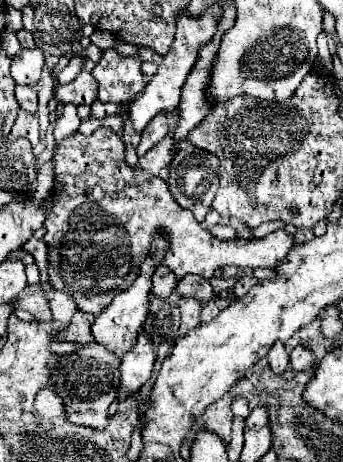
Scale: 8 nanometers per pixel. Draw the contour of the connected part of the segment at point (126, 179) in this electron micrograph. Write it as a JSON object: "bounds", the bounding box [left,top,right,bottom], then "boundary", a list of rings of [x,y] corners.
{"bounds":[43,126,295,314],"boundary":[[[105,126],[97,128],[91,136],[83,136],[83,134],[75,132],[75,134],[71,134],[71,136],[67,136],[65,140],[57,142],[57,146],[55,146],[55,154],[53,154],[53,166],[55,166],[55,168],[53,168],[53,172],[55,172],[53,176],[55,176],[55,180],[53,180],[53,194],[51,194],[51,200],[53,200],[53,202],[51,202],[51,206],[47,208],[47,218],[45,218],[45,224],[43,224],[45,230],[47,230],[47,234],[43,236],[43,240],[45,240],[45,244],[49,244],[49,264],[47,264],[47,272],[49,272],[49,282],[51,282],[51,286],[53,286],[55,290],[67,294],[67,296],[77,304],[79,312],[99,314],[119,292],[127,290],[127,288],[133,284],[133,280],[137,278],[137,272],[139,272],[139,264],[143,264],[145,256],[149,256],[149,248],[151,248],[153,236],[165,236],[165,240],[169,240],[169,248],[167,248],[167,252],[165,252],[165,258],[161,260],[161,264],[163,264],[163,266],[169,266],[169,270],[171,270],[179,280],[181,280],[183,276],[187,276],[187,274],[199,274],[199,276],[211,278],[213,272],[215,272],[219,266],[239,266],[239,268],[249,266],[249,268],[253,268],[253,270],[255,270],[255,268],[275,268],[277,264],[281,264],[281,260],[285,260],[285,256],[289,254],[289,250],[295,246],[295,238],[293,238],[291,234],[287,234],[285,230],[271,232],[271,234],[267,234],[265,238],[219,240],[219,238],[213,236],[209,230],[201,228],[201,224],[193,218],[193,214],[191,214],[189,210],[181,208],[181,206],[173,200],[173,196],[171,196],[171,192],[169,192],[167,184],[165,184],[165,180],[161,180],[161,178],[157,178],[157,176],[153,176],[153,174],[149,174],[149,172],[145,172],[145,170],[141,170],[141,168],[129,168],[129,166],[125,164],[125,154],[123,154],[123,152],[125,152],[125,146],[123,146],[121,138],[119,138],[113,130],[109,130],[109,128],[105,128]]]}

